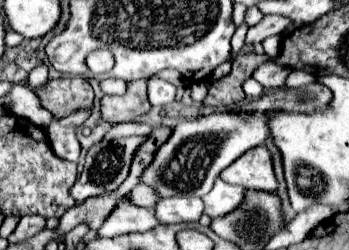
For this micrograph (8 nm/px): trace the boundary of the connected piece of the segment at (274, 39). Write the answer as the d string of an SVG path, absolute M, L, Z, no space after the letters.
M280 34L268 36L268 40L264 40L264 52L266 52L268 56L278 56L280 46L282 46L282 36L280 36Z

